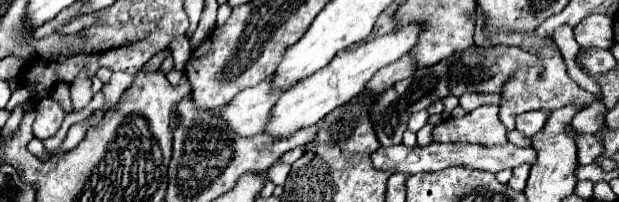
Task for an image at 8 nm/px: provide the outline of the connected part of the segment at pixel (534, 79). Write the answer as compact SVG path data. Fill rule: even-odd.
M547 47L543 53L539 53L539 57L543 59L541 69L521 69L501 91L503 99L501 99L501 105L499 105L499 119L507 127L507 131L515 129L515 117L525 113L525 111L533 111L533 109L559 109L561 105L587 107L587 105L597 103L601 99L599 95L589 93L583 87L579 87L569 77L567 65L565 65L563 57L559 55L559 51L555 51L553 47Z

